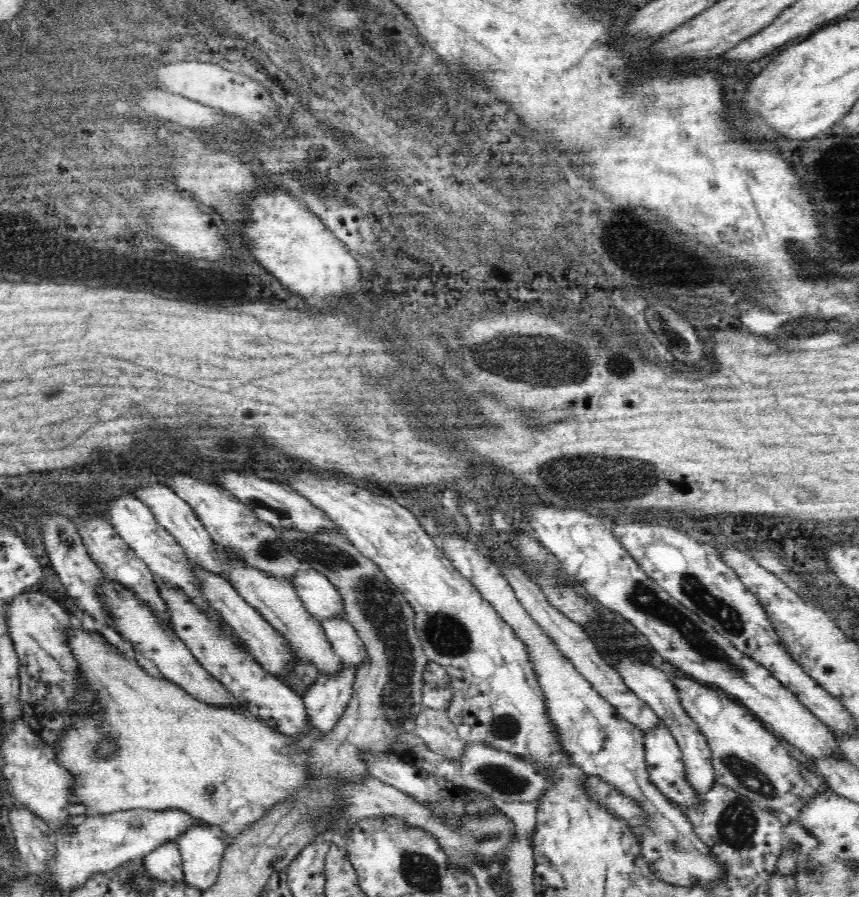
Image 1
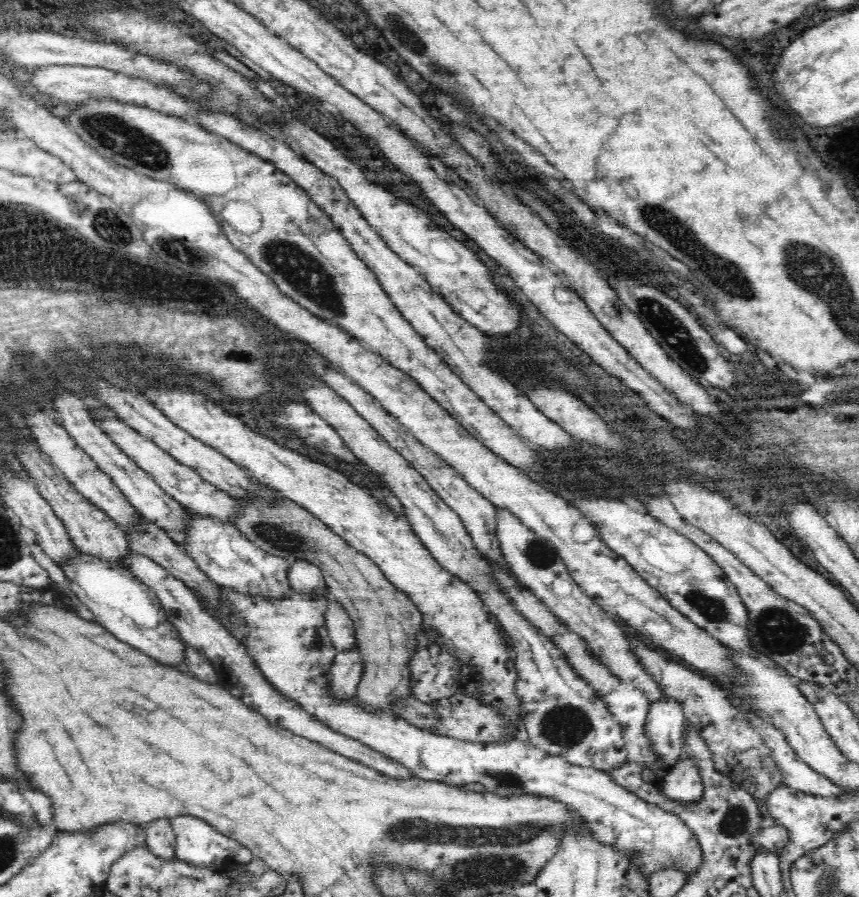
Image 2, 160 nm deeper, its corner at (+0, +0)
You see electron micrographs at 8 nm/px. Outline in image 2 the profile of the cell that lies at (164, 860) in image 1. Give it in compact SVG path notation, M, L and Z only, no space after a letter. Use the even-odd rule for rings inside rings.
M156 818L144 825L144 842L152 855L171 860L176 855L175 832L168 818Z

